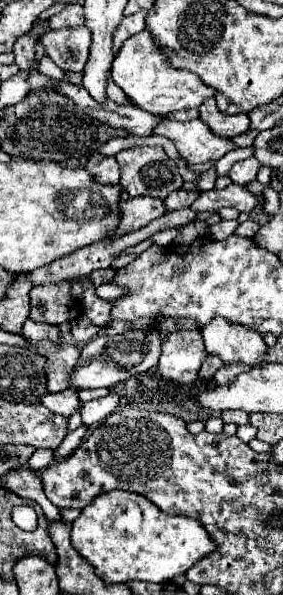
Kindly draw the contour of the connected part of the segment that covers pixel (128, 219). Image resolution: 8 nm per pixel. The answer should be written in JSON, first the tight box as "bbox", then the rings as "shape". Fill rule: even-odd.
{"bbox":[108,196,164,240],"shape":[[[142,196],[142,198],[120,202],[120,224],[118,224],[118,230],[114,230],[114,234],[108,236],[108,240],[140,230],[142,226],[150,224],[154,218],[160,218],[162,214],[164,214],[164,204],[162,200],[156,200],[156,198]]]}

